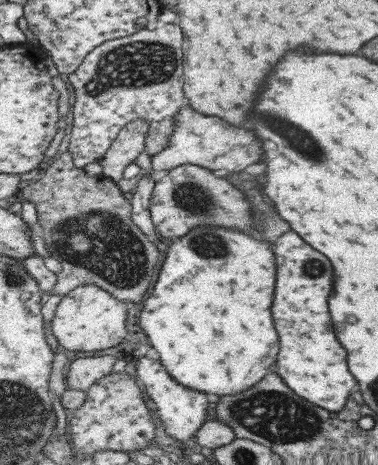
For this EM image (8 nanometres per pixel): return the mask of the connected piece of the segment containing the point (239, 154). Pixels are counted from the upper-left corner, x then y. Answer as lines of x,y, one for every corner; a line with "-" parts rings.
187,105
182,108
182,112
176,120
174,134
170,136
170,146
166,150
162,150
160,154
151,157
150,163
151,169
157,173
168,172
187,164
200,165
212,170
224,168
228,172
240,172
262,160
264,160
264,144
256,136
256,132
236,128
218,116
198,114
196,110
188,108

